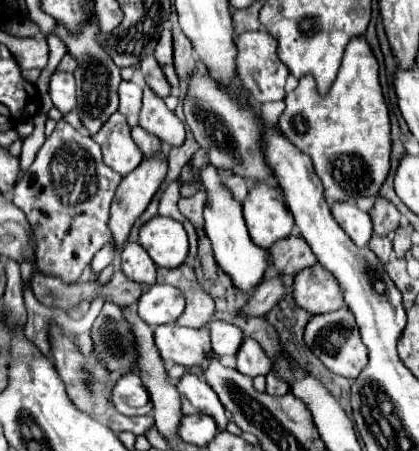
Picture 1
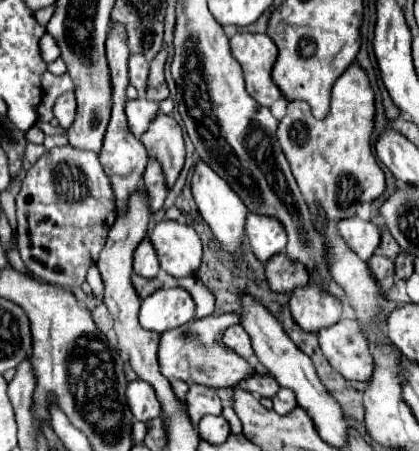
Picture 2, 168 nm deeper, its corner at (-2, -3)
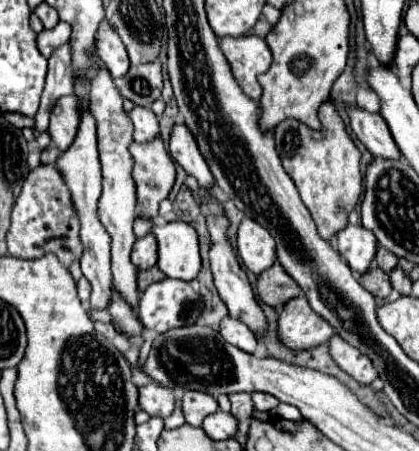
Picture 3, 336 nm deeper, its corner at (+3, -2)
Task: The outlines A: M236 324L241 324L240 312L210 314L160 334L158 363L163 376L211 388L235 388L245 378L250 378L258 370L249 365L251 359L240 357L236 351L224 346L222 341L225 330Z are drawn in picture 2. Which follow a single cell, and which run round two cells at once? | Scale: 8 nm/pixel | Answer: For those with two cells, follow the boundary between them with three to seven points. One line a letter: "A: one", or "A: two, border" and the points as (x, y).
A: one

